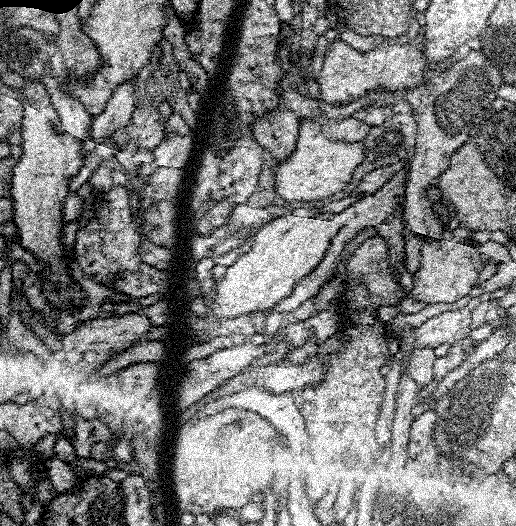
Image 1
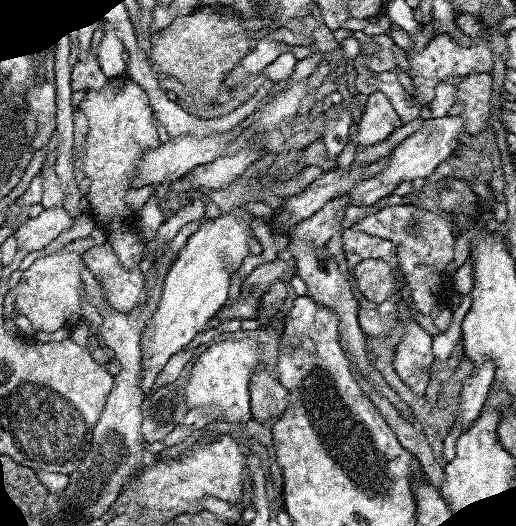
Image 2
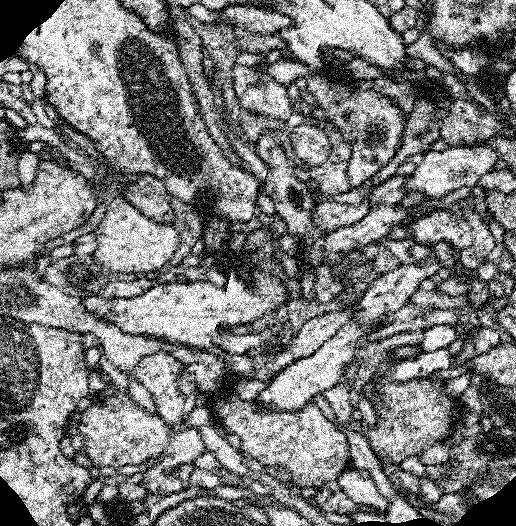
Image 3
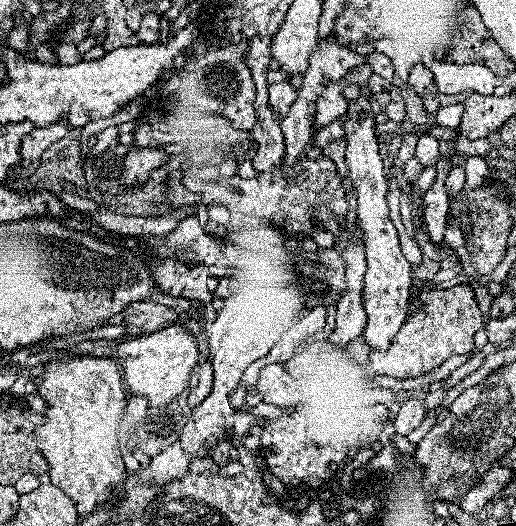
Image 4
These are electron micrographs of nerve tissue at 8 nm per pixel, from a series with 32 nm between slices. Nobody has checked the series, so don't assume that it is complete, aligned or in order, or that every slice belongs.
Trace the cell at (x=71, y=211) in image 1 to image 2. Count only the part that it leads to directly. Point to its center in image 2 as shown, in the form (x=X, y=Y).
(x=462, y=283)

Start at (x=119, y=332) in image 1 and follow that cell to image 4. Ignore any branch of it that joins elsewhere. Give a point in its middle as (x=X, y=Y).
(x=299, y=34)

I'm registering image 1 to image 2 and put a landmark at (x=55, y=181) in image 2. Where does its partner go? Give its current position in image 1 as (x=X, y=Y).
(x=417, y=376)

